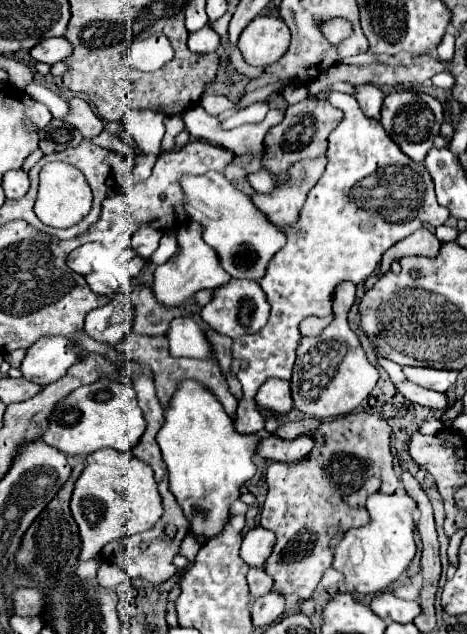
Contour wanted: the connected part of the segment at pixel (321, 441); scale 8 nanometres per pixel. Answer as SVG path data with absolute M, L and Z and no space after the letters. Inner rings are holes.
M353 412L341 418L335 418L331 422L323 422L317 430L307 430L303 432L305 436L313 438L315 446L313 450L297 464L271 464L267 468L267 498L261 510L261 526L269 528L277 534L277 544L267 558L265 566L267 572L271 572L275 584L273 588L281 594L297 594L301 600L311 598L313 590L317 588L323 572L331 568L333 562L333 550L337 542L341 540L341 534L331 536L329 528L357 528L361 524L367 524L369 514L365 508L351 508L343 500L343 490L353 490L355 486L361 486L367 476L379 476L381 478L381 492L393 494L399 486L399 478L395 476L393 470L393 456L391 456L391 426L387 424L385 418L369 414L369 412Z

